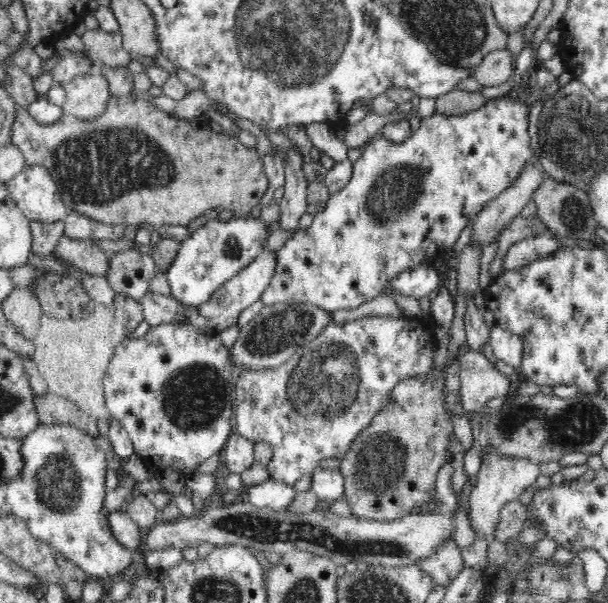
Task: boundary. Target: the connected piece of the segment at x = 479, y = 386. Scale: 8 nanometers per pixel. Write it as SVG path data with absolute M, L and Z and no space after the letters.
M476 350L463 355L459 378L463 409L470 412L480 411L488 400L506 395L511 382Z

